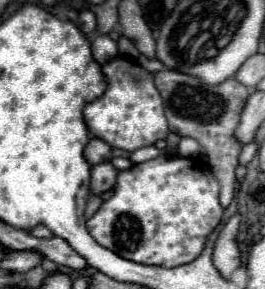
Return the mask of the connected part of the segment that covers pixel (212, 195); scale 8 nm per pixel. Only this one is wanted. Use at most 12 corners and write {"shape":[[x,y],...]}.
{"shape":[[205,161],[119,173],[87,221],[99,245],[171,269],[221,223]]}

